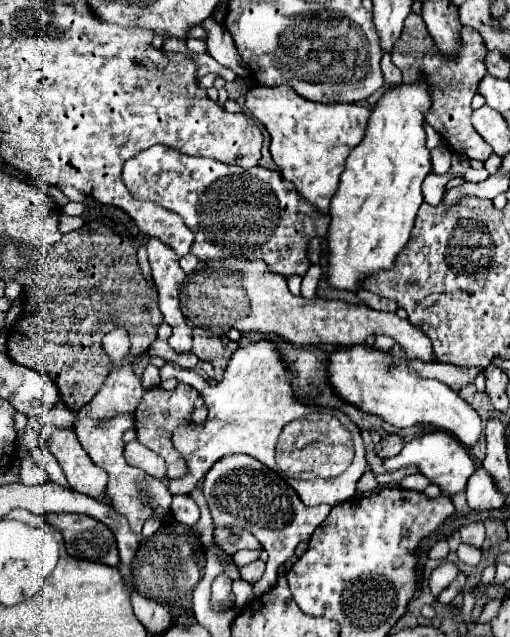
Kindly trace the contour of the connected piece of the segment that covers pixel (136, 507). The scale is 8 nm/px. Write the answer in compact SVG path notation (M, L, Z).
M120 415L108 421L96 421L96 419L80 419L74 425L74 431L78 435L78 441L82 443L84 451L88 453L88 457L92 459L94 465L102 467L108 473L108 483L104 489L104 501L106 505L110 505L112 509L116 509L118 513L122 513L128 523L130 529L138 535L146 523L146 519L156 517L162 521L162 525L168 525L168 515L170 515L170 501L172 495L166 489L164 483L154 481L152 477L148 477L142 469L136 469L132 465L128 465L124 461L124 441L122 441L122 433L126 429L130 429L134 425L134 415Z

